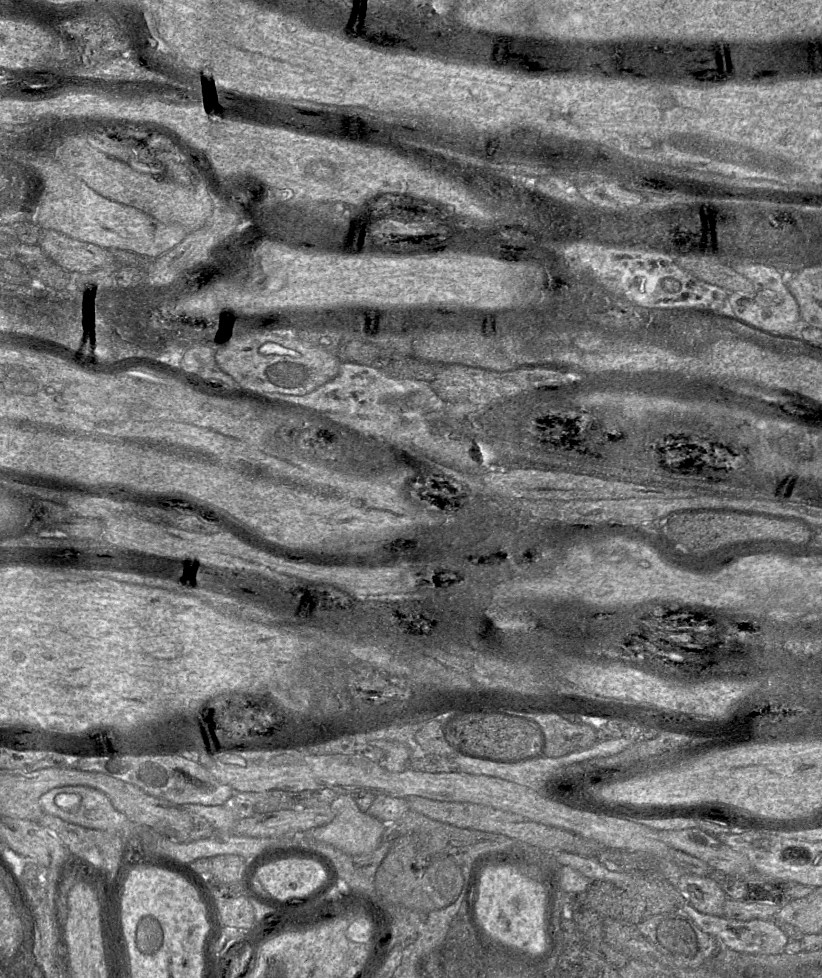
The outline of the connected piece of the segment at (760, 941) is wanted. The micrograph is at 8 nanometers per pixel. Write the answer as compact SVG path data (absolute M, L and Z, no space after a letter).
M686 901L681 909L693 920L693 922L705 933L711 935L719 943L719 948L727 948L740 955L763 954L774 955L784 951L789 941L788 935L773 920L736 920L723 916L705 914L695 909Z

